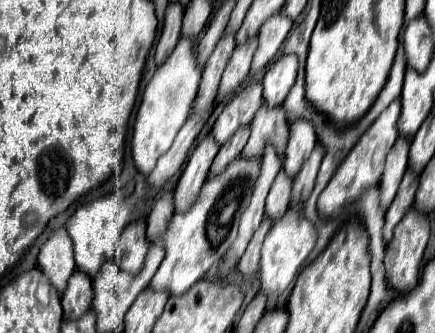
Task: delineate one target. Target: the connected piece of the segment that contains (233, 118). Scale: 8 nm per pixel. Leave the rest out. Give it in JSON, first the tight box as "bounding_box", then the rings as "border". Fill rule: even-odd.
{"bounding_box":[212,83,262,145],"border":[[[250,83],[242,93],[238,93],[218,115],[212,135],[218,145],[224,145],[240,127],[246,127],[252,123],[254,113],[262,105],[262,85]]]}

